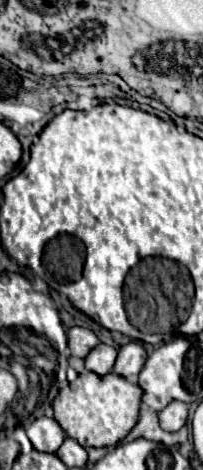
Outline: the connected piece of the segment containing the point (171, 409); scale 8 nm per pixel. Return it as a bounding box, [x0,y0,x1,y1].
[159,400,187,432]

